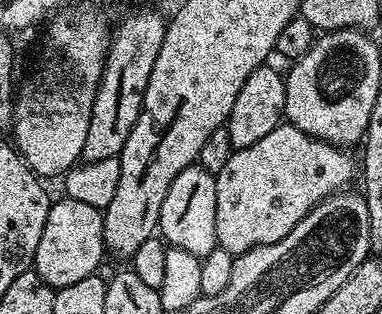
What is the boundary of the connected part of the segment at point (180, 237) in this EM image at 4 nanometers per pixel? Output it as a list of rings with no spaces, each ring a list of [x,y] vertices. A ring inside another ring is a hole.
[[[199,163],[190,164],[169,186],[165,202],[161,202],[161,218],[157,229],[158,235],[172,248],[189,250],[189,254],[200,258],[207,256],[217,246],[217,186],[215,173],[202,168]]]

